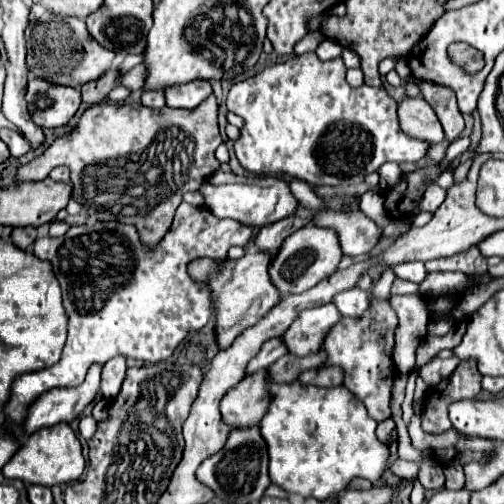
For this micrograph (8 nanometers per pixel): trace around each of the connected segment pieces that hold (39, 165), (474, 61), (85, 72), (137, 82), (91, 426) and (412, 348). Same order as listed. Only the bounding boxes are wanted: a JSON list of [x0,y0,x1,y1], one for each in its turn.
[[14,93,222,245],[450,43,484,73],[26,15,114,87],[121,63,146,91],[80,417,96,439],[390,295,430,373]]

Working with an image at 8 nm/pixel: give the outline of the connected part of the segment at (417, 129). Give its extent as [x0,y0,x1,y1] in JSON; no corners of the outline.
[398,97,444,143]

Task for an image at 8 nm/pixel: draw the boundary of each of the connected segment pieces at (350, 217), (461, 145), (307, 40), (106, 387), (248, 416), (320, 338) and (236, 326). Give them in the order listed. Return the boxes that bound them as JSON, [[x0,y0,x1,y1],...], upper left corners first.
[[314,211,382,255],[442,137,470,165],[294,31,326,55],[100,357,126,401],[220,369,272,427],[282,303,342,357],[190,251,280,347]]

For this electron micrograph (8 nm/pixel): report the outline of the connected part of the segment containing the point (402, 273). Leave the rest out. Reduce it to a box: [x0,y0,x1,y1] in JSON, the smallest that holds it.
[394,263,426,283]

